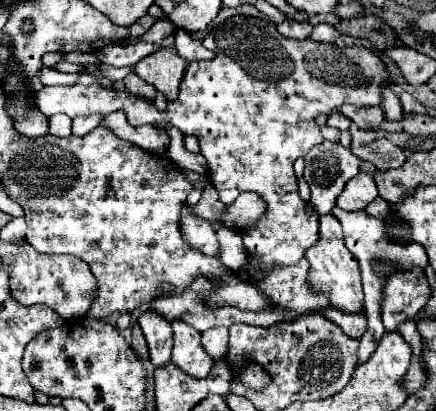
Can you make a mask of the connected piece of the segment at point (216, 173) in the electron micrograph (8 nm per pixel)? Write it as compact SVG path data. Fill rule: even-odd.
M232 16L226 22L218 24L208 32L202 44L212 50L216 56L204 62L190 62L178 98L168 102L166 112L158 112L152 102L146 98L128 94L126 90L106 90L102 88L92 76L82 74L74 86L46 86L36 94L36 106L44 116L54 116L58 112L74 118L74 116L88 116L100 114L108 116L116 110L124 110L126 118L132 126L140 124L156 124L164 128L166 124L176 126L182 134L194 134L200 140L200 154L208 162L208 172L214 188L220 192L220 200L230 204L238 194L250 190L260 194L268 202L268 212L264 218L246 230L244 246L248 248L250 256L254 256L262 264L262 272L268 272L272 264L296 264L304 252L318 242L318 222L320 216L306 204L298 194L298 178L294 174L294 160L308 154L312 146L321 144L324 138L320 127L314 120L320 114L330 114L334 108L342 104L356 104L356 106L378 106L382 98L382 88L388 84L388 74L384 64L378 56L362 46L346 46L346 44L320 44L314 40L288 40L276 32L276 24L264 18L248 18L248 16ZM236 42L280 42L280 50L252 50L252 46L244 46L244 50L236 50Z

